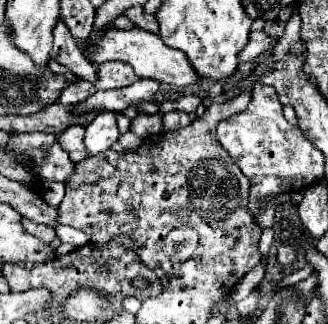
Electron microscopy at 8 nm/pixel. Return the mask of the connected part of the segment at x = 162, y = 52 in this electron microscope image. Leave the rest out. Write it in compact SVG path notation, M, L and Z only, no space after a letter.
M134 27L130 31L120 31L120 29L106 31L106 39L102 39L102 45L98 47L98 51L94 51L94 55L90 55L90 61L96 65L106 63L106 61L122 61L122 63L132 65L132 69L138 77L154 79L158 83L172 85L172 87L190 87L190 85L196 85L202 81L202 75L198 75L198 71L186 59L184 51L166 47L158 35L142 31L138 27Z

